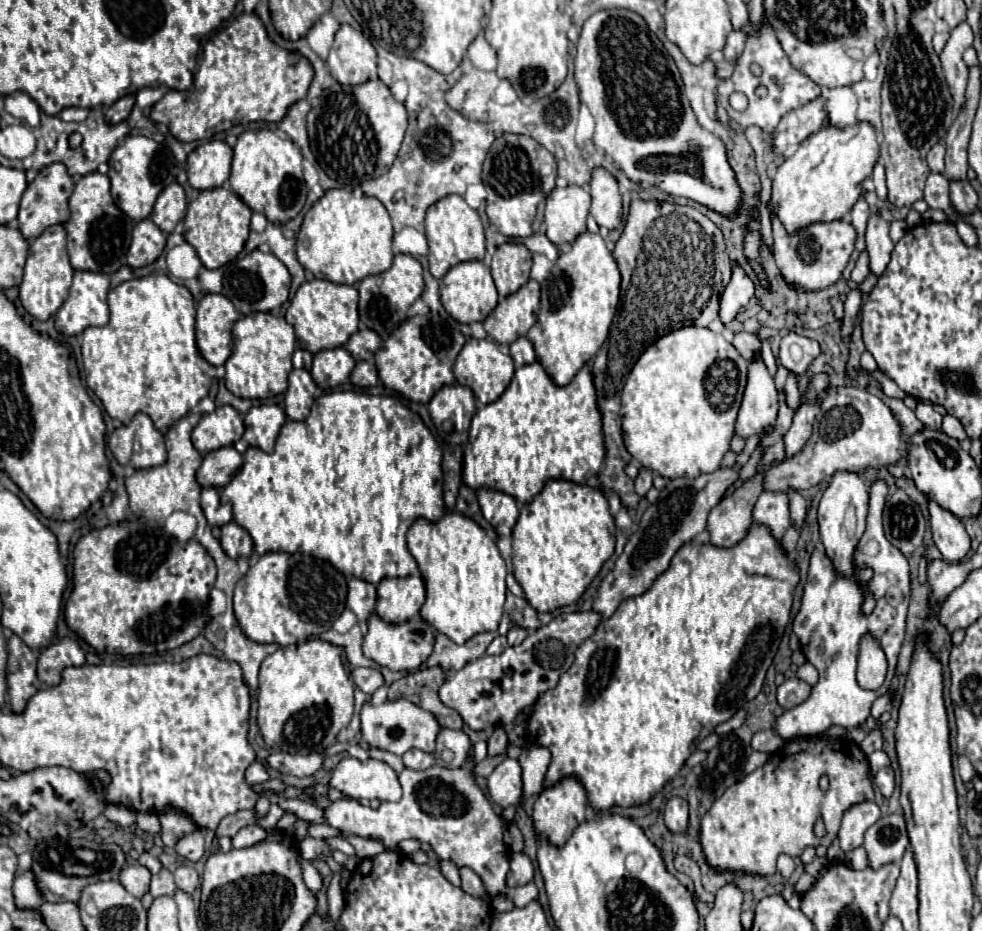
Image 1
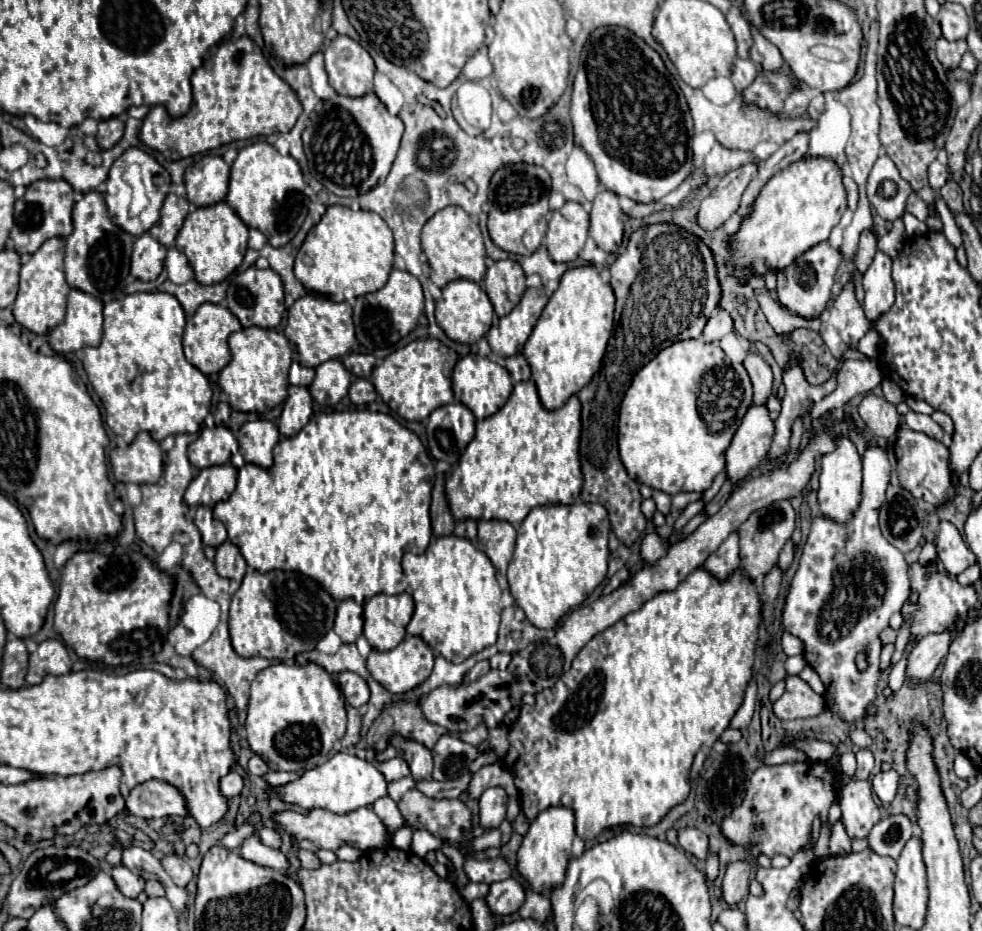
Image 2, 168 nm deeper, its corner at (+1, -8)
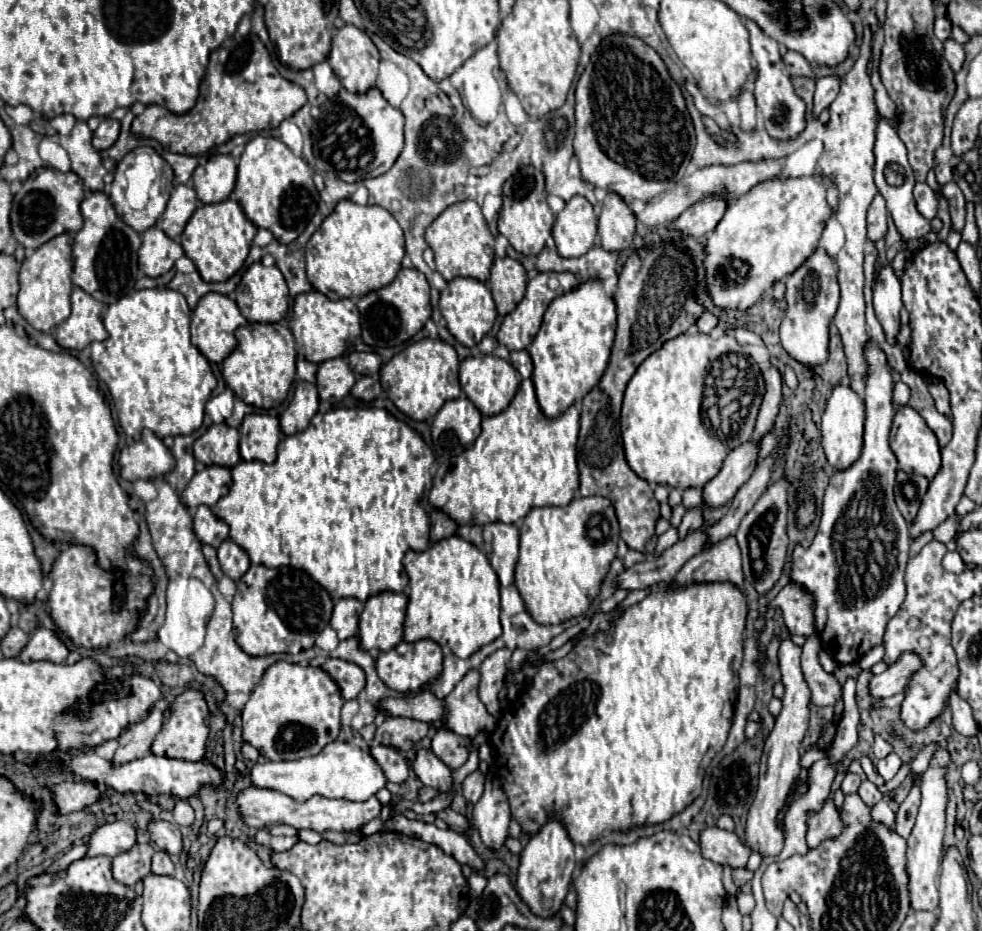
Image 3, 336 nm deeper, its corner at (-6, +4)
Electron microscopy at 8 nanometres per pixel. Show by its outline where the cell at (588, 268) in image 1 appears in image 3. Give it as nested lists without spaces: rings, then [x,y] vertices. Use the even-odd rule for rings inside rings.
[[[585,281],[579,285],[575,291],[559,295],[545,311],[541,329],[537,337],[533,339],[531,347],[527,349],[531,359],[533,359],[533,385],[535,385],[535,395],[537,403],[543,411],[545,417],[559,417],[561,413],[567,411],[575,401],[583,399],[603,377],[607,363],[609,363],[609,353],[613,347],[615,339],[615,301],[607,297],[605,289],[601,287],[601,281]]]

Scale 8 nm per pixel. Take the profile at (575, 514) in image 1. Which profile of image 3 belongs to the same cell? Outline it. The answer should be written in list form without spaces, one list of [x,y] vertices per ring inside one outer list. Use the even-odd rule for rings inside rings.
[[[577,497],[565,507],[535,507],[527,513],[519,527],[519,561],[515,567],[515,587],[529,615],[539,625],[559,625],[567,619],[587,613],[591,601],[599,595],[601,583],[609,573],[611,561],[617,557],[619,523],[611,501],[605,497]]]

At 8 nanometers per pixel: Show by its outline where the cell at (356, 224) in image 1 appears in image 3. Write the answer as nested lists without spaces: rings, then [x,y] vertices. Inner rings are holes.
[[[353,201],[337,203],[335,211],[321,223],[307,243],[307,279],[325,297],[359,299],[369,291],[389,285],[401,269],[405,255],[403,229],[383,207],[357,205]]]

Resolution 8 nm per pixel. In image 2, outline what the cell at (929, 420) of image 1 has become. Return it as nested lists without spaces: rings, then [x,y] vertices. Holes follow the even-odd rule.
[[[908,411],[904,415],[904,421],[906,425],[912,429],[912,431],[920,431],[920,433],[926,433],[928,437],[940,441],[944,431],[940,429],[940,425],[930,417],[930,415],[922,415],[922,413],[914,413],[914,411]]]

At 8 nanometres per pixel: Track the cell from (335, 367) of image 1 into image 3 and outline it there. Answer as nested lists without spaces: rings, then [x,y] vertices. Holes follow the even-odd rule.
[[[345,357],[329,359],[319,365],[317,371],[317,391],[321,401],[329,401],[331,405],[339,403],[353,387],[355,373],[347,365]]]

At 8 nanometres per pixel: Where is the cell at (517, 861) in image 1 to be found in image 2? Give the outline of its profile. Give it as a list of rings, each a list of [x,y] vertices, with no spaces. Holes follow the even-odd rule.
[[[504,879],[490,885],[490,893],[486,895],[486,903],[492,913],[510,915],[514,913],[524,899],[524,887],[516,879]]]

